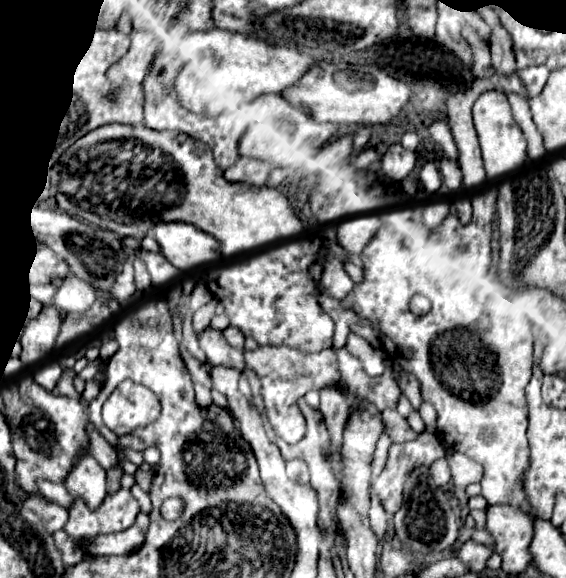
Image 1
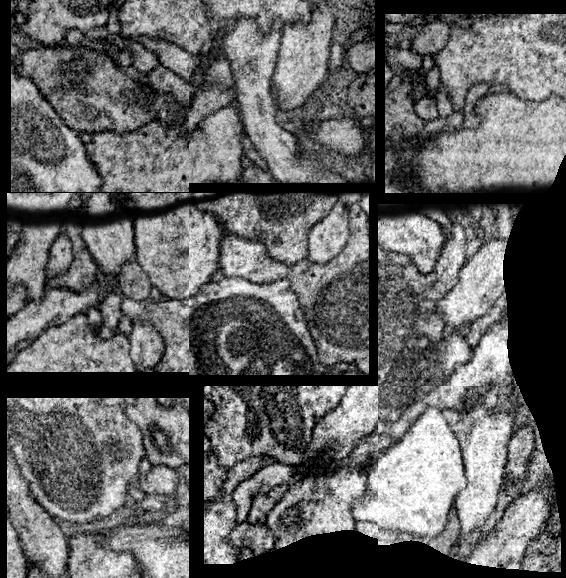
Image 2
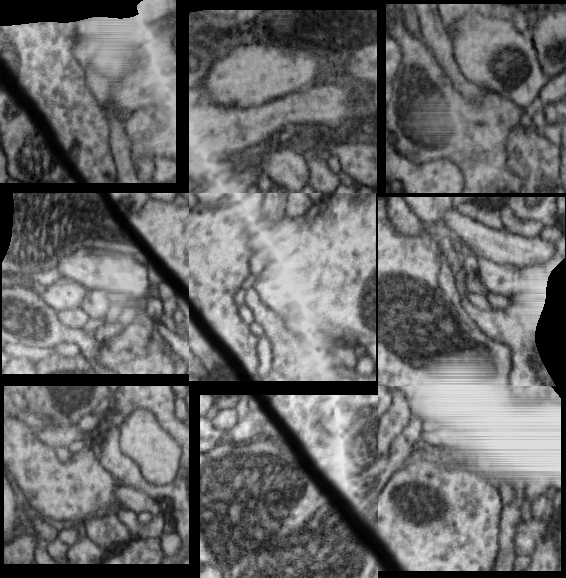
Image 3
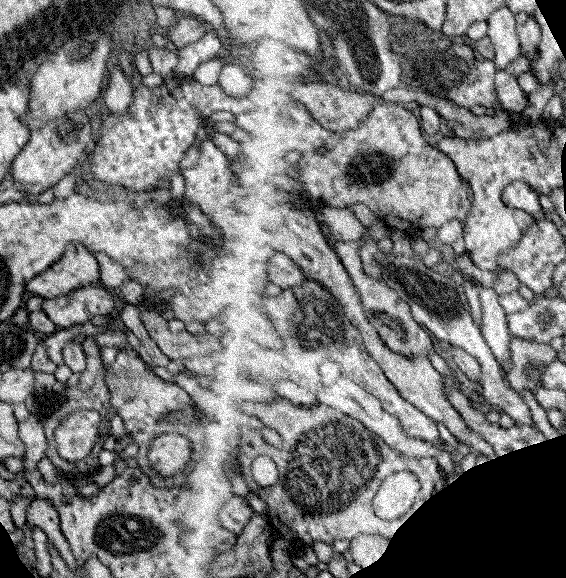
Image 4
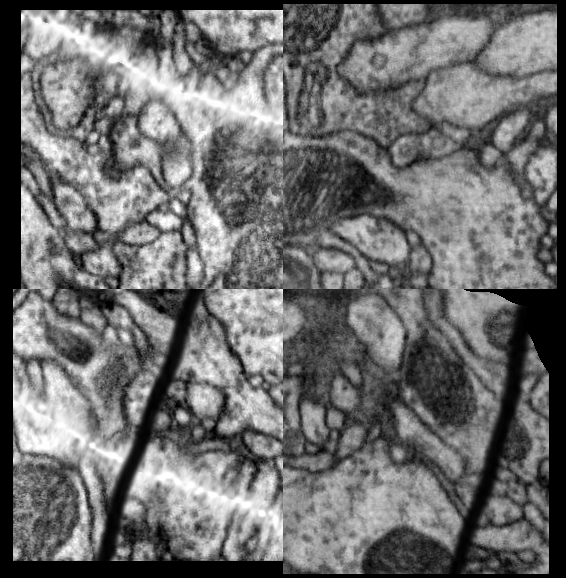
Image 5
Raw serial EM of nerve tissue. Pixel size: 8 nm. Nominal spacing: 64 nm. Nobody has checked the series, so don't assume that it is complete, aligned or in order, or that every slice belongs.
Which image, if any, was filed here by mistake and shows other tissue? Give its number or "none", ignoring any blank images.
2

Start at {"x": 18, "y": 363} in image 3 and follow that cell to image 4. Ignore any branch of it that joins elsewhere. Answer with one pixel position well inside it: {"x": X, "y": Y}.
{"x": 16, "y": 386}

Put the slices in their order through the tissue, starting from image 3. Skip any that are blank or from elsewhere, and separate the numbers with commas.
3, 5, 1, 4

